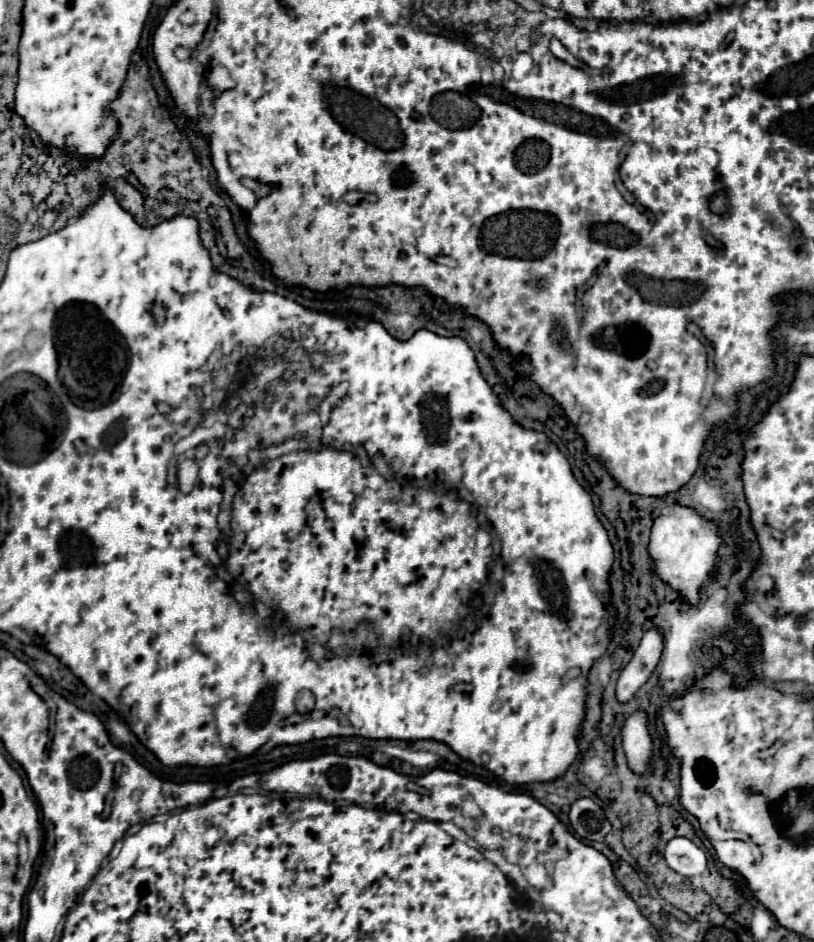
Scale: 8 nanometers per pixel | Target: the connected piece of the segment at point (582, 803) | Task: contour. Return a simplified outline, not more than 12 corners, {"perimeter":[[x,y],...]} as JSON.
{"perimeter":[[592,799],[570,807],[570,825],[586,841],[604,841],[612,825]]}

